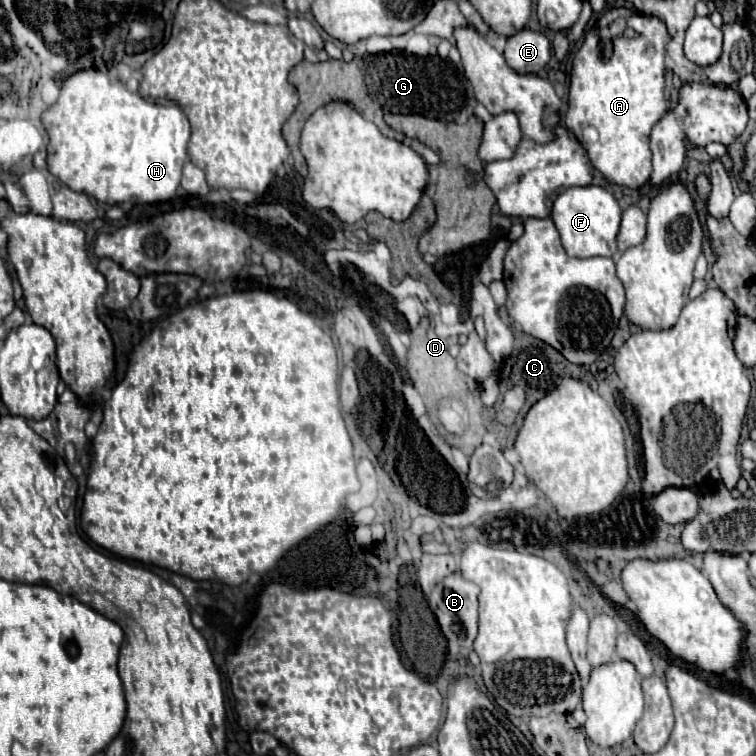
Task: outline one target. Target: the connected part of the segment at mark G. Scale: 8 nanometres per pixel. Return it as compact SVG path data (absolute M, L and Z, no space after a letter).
M401 50L385 52L385 54L363 54L361 58L353 58L351 62L329 59L325 62L309 64L303 60L297 64L289 80L299 90L299 106L283 124L283 138L291 150L295 160L295 170L305 176L307 164L303 154L299 152L299 136L303 130L305 120L323 104L331 100L343 100L355 106L355 110L363 110L369 102L377 102L379 106L389 106L391 112L405 112L405 114L427 114L427 116L447 116L455 120L465 106L467 90L457 66L441 56L413 56Z

